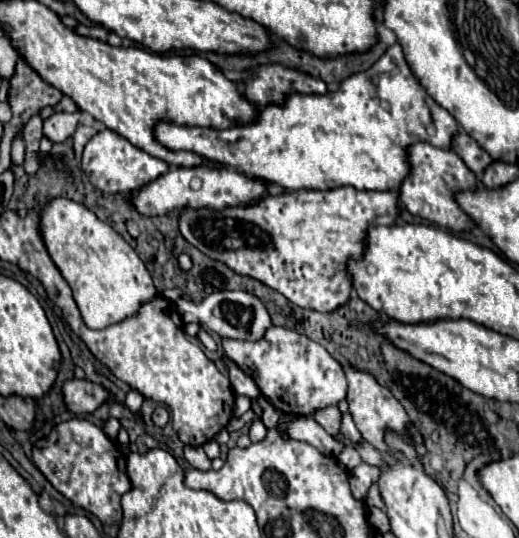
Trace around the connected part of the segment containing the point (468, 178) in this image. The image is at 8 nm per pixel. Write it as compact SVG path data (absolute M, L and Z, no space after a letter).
M416 143L410 147L410 165L412 173L400 187L400 201L412 215L418 215L450 231L470 231L476 227L476 223L460 209L456 193L476 189L478 179L454 151L444 151L430 143Z

